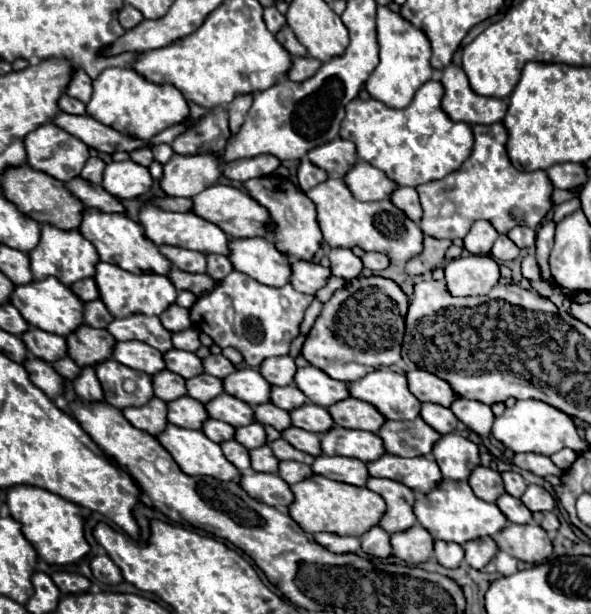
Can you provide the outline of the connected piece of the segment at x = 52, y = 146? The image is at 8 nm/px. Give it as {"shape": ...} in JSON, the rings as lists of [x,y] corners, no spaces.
{"shape":[[[44,124],[30,132],[24,144],[28,164],[62,182],[76,178],[90,158],[90,148],[56,124]]]}

